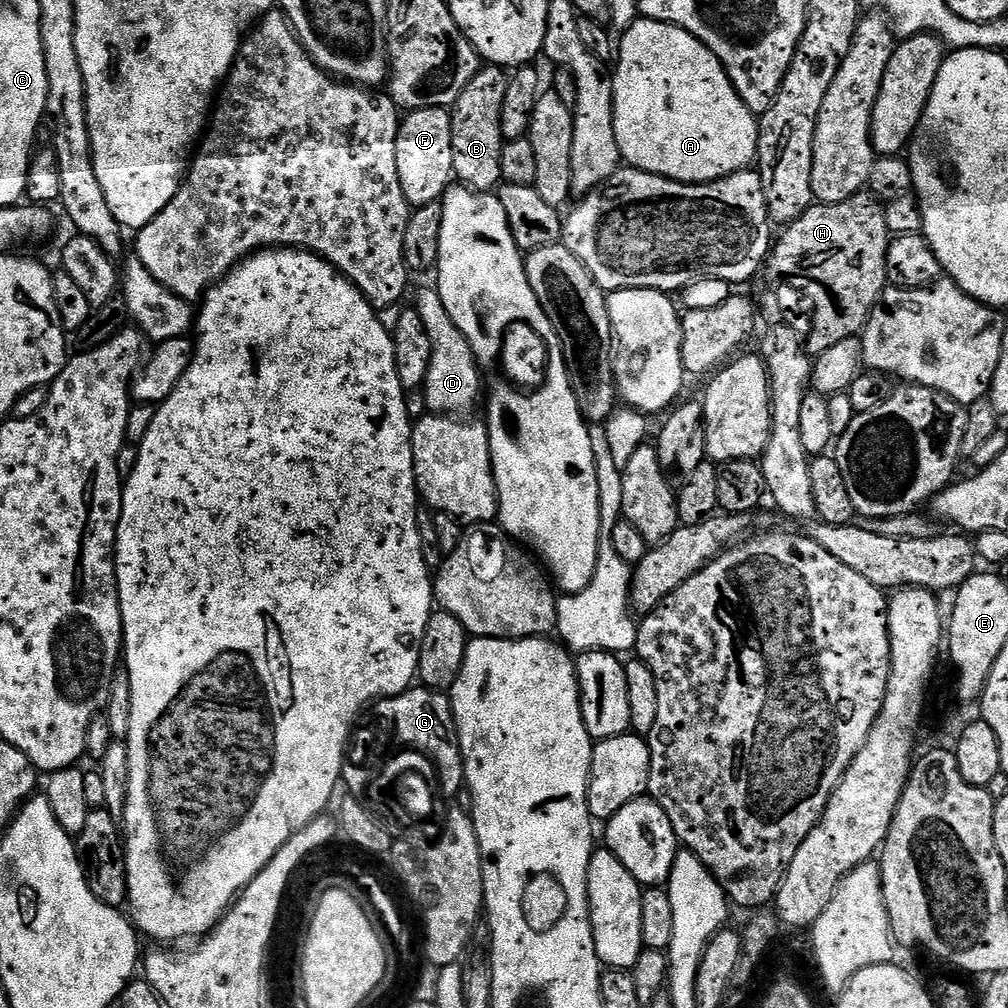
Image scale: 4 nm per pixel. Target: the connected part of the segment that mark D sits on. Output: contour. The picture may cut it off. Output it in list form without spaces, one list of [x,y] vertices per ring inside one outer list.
[[[428,286],[416,296],[414,311],[422,318],[422,326],[426,326],[426,334],[430,334],[430,370],[424,379],[422,389],[428,412],[432,414],[443,414],[445,416],[456,416],[457,414],[468,414],[476,404],[476,399],[481,399],[480,372],[481,365],[476,363],[476,356],[472,352],[470,342],[454,326],[454,318],[450,318],[446,305],[442,302],[440,293],[435,287]]]

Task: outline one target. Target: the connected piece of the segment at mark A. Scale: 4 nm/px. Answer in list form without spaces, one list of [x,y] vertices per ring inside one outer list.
[[[636,18],[636,21],[624,32],[624,37],[618,40],[618,56],[620,61],[616,64],[616,72],[612,76],[612,89],[614,90],[614,134],[618,138],[620,155],[625,165],[649,172],[655,176],[664,176],[668,180],[680,180],[684,184],[709,184],[712,180],[720,180],[735,172],[743,172],[757,159],[757,144],[759,130],[757,117],[742,102],[736,88],[730,82],[726,70],[718,62],[718,58],[698,38],[694,38],[686,30],[661,20],[645,20]]]

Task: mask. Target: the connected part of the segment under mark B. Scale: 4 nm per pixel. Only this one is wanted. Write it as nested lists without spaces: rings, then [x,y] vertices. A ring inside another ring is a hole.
[[[495,66],[481,67],[470,78],[466,90],[456,99],[452,114],[452,149],[454,150],[455,179],[473,192],[491,193],[501,183],[502,150],[506,143],[502,134],[502,101],[506,98],[509,73]]]

